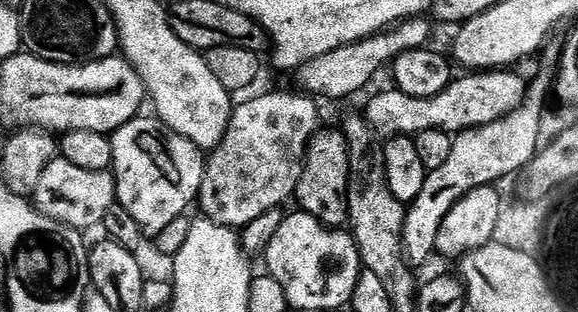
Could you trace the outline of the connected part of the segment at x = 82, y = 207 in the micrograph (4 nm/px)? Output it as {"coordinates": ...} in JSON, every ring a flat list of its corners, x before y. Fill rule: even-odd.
{"coordinates":[[57,156,46,164,34,192,34,202,40,211,51,218,75,230,88,232,91,226,99,227,106,212,117,205,116,180,108,170,92,172,90,168,78,168,70,164,70,160]]}

